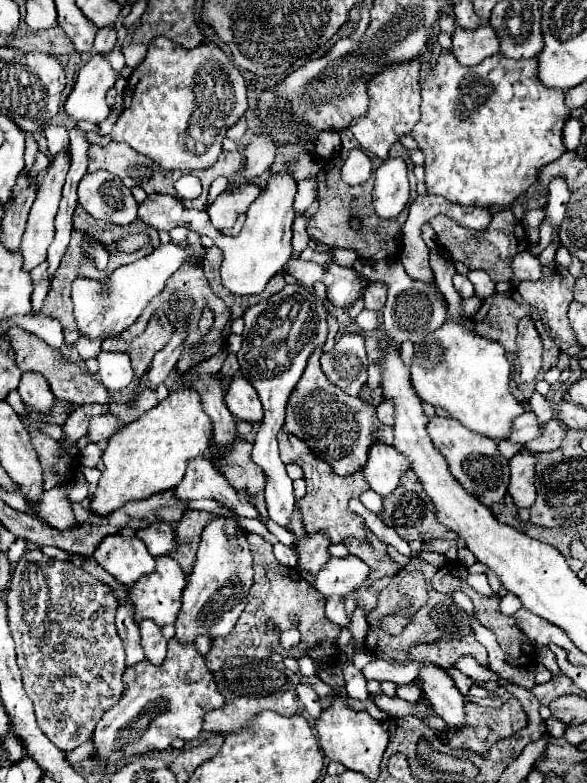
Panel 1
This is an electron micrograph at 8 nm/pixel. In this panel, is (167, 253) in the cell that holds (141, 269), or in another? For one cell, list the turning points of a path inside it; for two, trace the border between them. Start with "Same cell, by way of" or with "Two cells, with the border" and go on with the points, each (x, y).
Same cell, by way of (154, 261)

